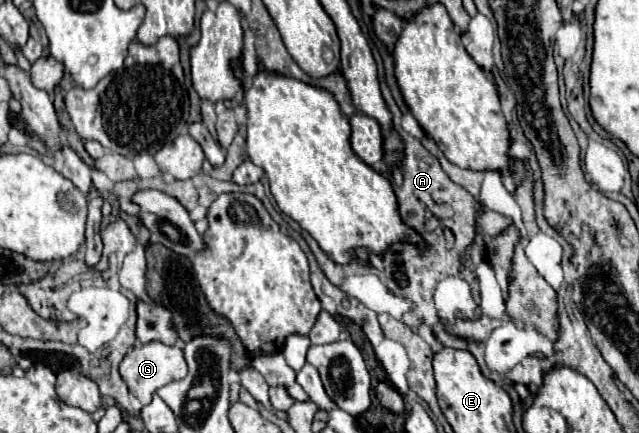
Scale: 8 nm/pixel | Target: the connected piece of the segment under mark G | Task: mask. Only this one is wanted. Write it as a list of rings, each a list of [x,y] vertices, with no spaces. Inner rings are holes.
[[[150,341],[146,345],[140,345],[140,347],[134,347],[120,363],[120,375],[124,379],[124,383],[128,385],[130,393],[136,395],[140,399],[142,405],[148,405],[150,403],[150,397],[164,385],[172,383],[172,381],[178,381],[182,379],[184,375],[188,373],[188,367],[184,363],[184,355],[182,355],[182,349],[180,347],[170,347],[170,345],[164,345],[160,341]]]

